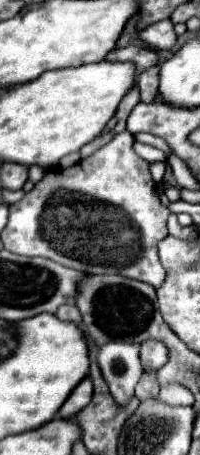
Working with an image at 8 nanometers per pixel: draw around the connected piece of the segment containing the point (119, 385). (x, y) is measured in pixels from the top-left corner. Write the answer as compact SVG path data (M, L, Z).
M109 341L97 351L97 363L113 399L121 407L125 407L133 397L139 377L143 375L143 367L139 361L139 345Z

